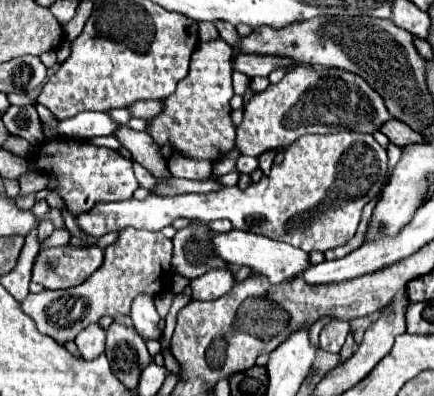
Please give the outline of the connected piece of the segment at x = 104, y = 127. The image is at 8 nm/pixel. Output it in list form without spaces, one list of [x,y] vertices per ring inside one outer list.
[[[83,112],[75,118],[67,118],[59,122],[59,136],[91,140],[97,136],[113,136],[119,130],[119,122],[115,122],[107,112]]]

